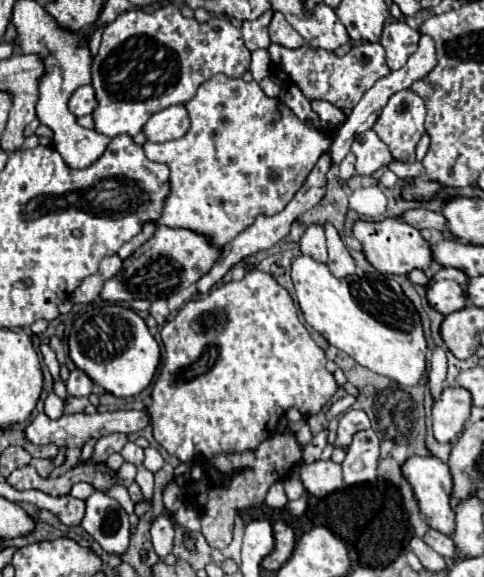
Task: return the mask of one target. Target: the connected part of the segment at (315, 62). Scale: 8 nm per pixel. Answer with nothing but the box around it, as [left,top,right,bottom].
[267,44,391,112]

